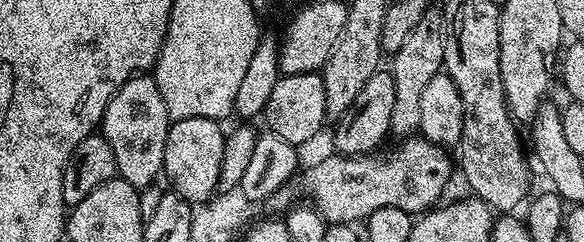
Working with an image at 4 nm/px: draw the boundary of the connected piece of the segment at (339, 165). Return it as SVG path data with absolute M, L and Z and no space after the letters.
M409 136L389 154L329 153L329 158L316 162L301 173L298 183L308 193L307 201L315 206L325 222L363 223L378 208L402 208L413 216L423 215L441 201L444 189L454 174L454 158L447 149L427 142L422 136Z

